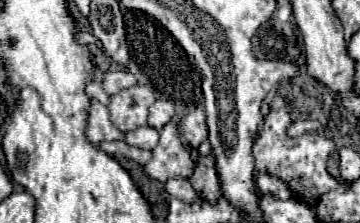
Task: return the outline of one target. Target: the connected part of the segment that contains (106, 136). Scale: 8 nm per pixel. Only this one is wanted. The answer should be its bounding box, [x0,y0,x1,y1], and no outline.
[84,100,124,142]

